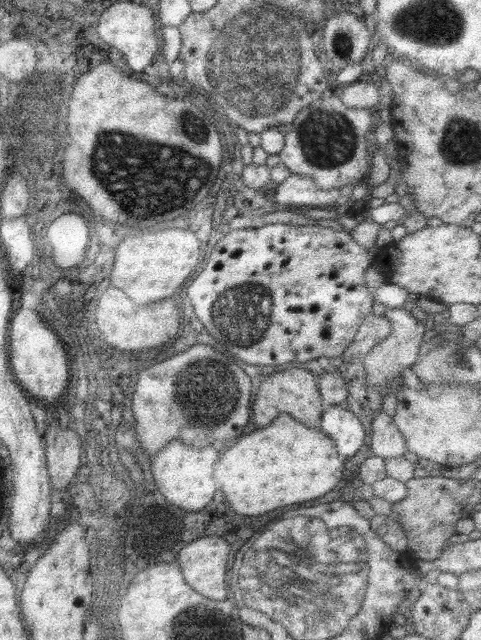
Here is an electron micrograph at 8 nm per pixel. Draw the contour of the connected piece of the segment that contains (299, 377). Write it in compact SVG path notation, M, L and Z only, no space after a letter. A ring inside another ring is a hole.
M295 368L280 372L274 372L263 379L257 387L250 413L256 427L268 425L278 414L284 413L312 429L319 429L320 416L323 412L319 391L317 390L317 378L312 372L304 368Z

